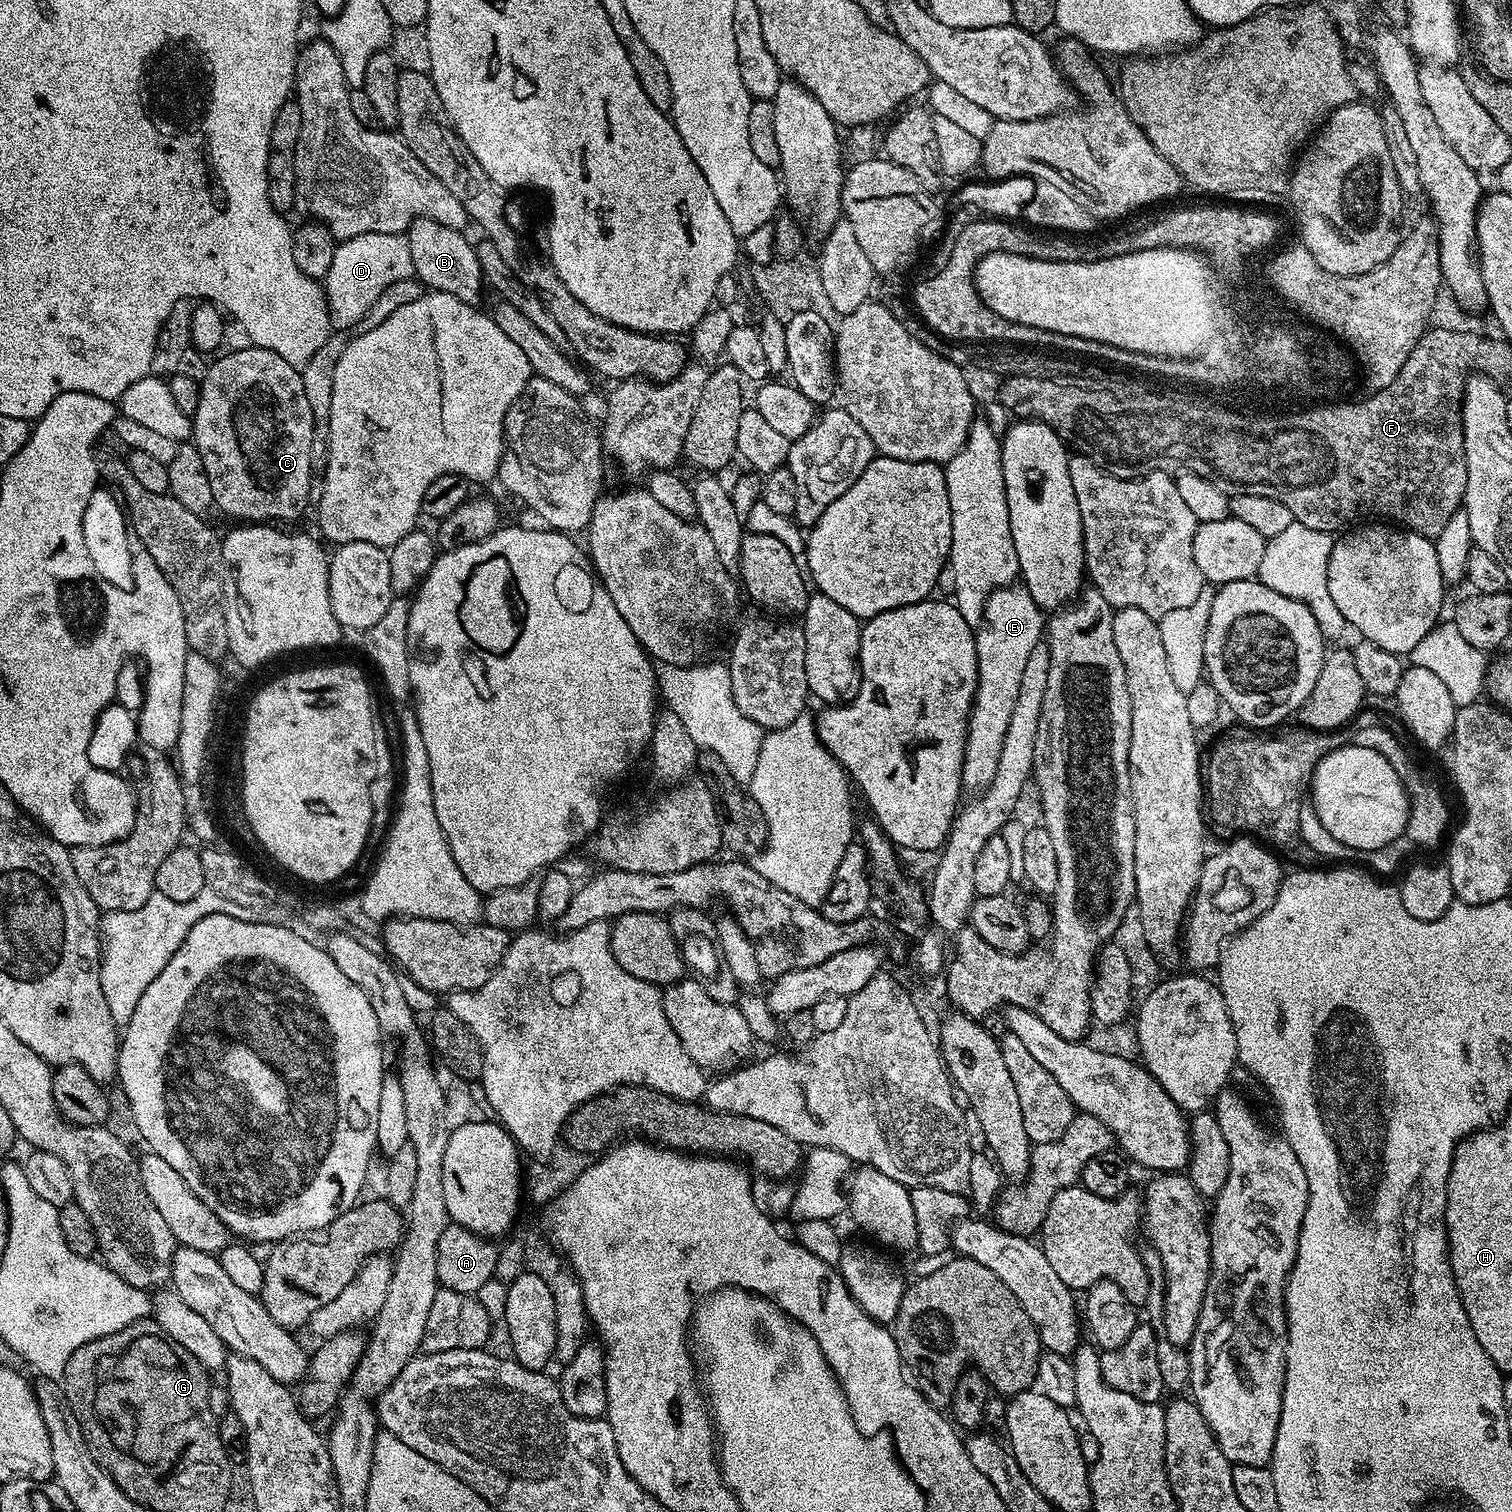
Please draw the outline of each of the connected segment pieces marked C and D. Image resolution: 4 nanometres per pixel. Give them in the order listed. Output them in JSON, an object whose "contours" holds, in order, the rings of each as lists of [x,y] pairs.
{"contours":[[[[255,346],[240,348],[237,352],[228,352],[225,356],[217,355],[208,368],[204,380],[199,381],[200,397],[198,410],[192,415],[192,439],[198,454],[202,454],[202,466],[206,466],[206,478],[210,478],[210,494],[213,505],[221,508],[228,516],[233,516],[236,522],[280,522],[276,520],[296,520],[304,512],[308,504],[308,495],[312,492],[312,439],[316,436],[318,425],[310,410],[310,401],[306,399],[306,390],[302,386],[301,369],[290,366],[286,358],[278,358],[274,350],[266,350]]],[[[405,233],[360,234],[356,238],[341,241],[324,279],[332,328],[343,332],[342,330],[352,327],[356,322],[358,324],[387,286],[411,279],[413,274],[413,258]]]]}

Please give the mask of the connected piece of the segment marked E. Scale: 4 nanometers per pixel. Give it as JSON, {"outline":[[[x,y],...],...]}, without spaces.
{"outline":[[[1019,583],[997,588],[984,603],[984,617],[975,629],[978,654],[978,686],[968,715],[968,733],[964,743],[962,788],[965,793],[984,791],[994,770],[998,770],[998,754],[1002,754],[1002,738],[1010,726],[1010,714],[1018,702],[1022,673],[1034,646],[1042,643],[1046,632],[1046,616],[1034,598]]]}

